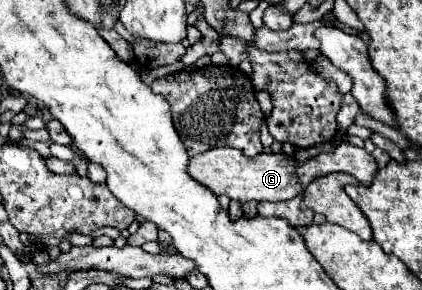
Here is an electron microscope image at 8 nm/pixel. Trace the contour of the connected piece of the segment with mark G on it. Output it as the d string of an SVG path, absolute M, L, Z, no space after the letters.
M214 148L204 154L192 156L188 164L188 174L196 178L200 184L212 190L214 196L228 196L230 200L238 200L240 204L246 202L280 202L290 200L298 194L302 194L302 188L294 176L296 162L292 156L286 154L274 154L274 152L260 152L258 158L248 158L238 150L232 148Z

